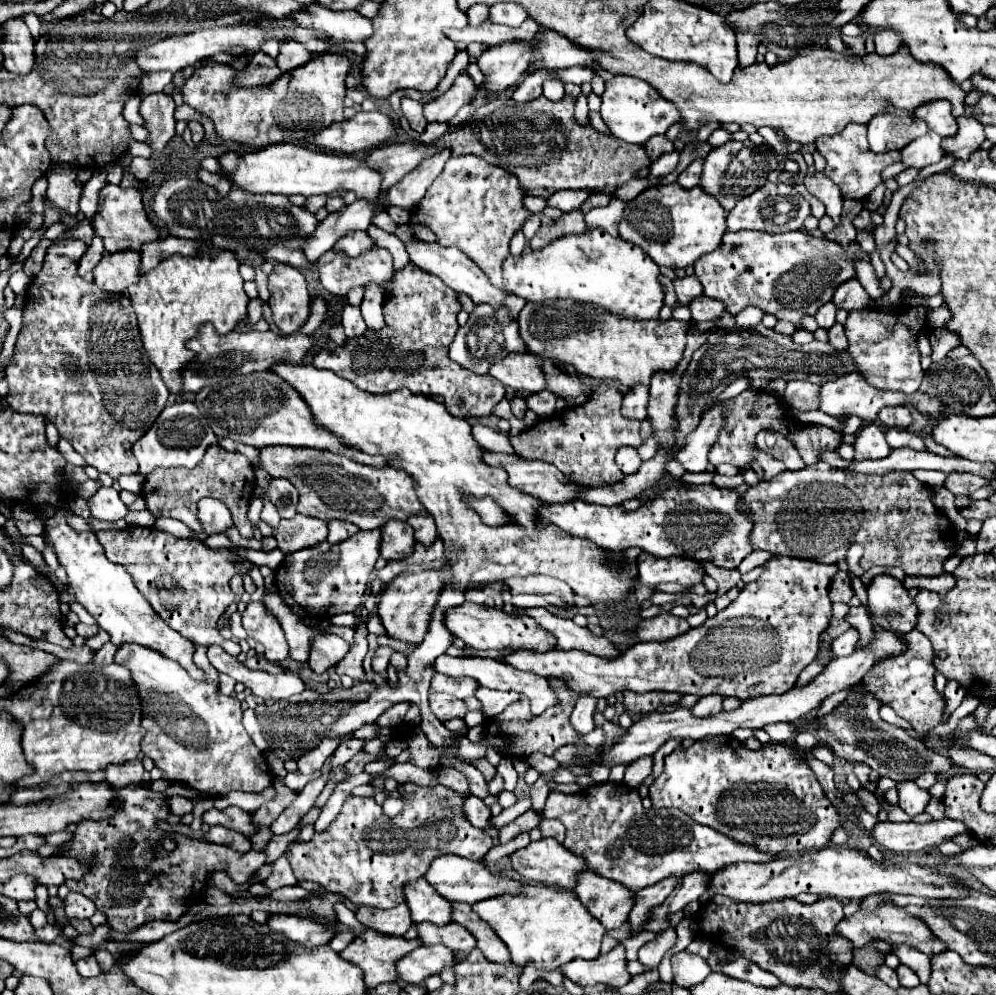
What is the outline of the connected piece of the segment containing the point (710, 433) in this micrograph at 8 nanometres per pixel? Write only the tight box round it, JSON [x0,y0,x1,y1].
[676,403,726,473]

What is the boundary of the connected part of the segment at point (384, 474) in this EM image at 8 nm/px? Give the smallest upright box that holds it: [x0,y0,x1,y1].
[254,445,426,531]

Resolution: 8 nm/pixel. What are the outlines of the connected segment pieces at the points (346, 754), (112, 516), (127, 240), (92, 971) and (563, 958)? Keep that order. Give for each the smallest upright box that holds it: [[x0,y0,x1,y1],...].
[[330,739,364,773],[88,487,128,521],[92,183,158,253],[76,955,102,977],[472,887,606,971]]

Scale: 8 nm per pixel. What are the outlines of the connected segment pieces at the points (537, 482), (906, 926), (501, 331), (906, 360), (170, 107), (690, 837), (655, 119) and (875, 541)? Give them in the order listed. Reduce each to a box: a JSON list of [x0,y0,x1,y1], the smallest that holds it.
[[484,453,576,503],[836,903,946,955],[448,305,526,373],[844,307,926,393],[140,93,174,151],[542,783,772,891],[600,75,680,145],[740,461,956,577]]

